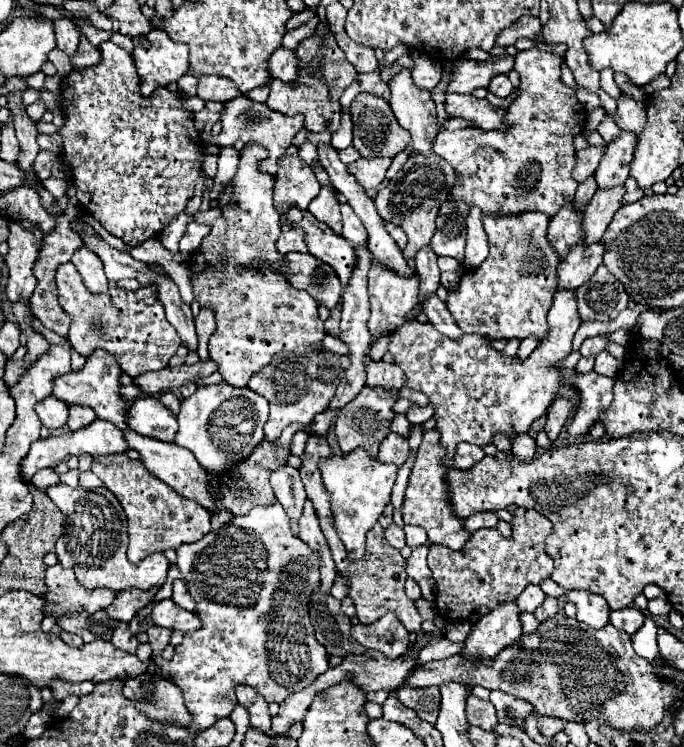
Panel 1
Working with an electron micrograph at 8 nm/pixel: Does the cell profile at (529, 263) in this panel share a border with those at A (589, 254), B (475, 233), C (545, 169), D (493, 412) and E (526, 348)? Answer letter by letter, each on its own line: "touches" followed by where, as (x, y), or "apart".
A: touches (556, 274)
B: touches (487, 243)
C: touches (516, 214)
D: touches (546, 318)
E: touches (531, 335)

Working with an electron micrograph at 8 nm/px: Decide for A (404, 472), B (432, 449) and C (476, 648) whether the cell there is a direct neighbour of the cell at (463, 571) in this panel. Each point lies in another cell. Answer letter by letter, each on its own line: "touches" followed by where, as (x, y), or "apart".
A: apart
B: touches (451, 547)
C: touches (501, 603)

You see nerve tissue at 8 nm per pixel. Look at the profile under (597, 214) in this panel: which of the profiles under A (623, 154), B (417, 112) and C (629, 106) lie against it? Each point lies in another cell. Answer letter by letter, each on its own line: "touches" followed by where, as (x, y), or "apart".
A: touches (610, 187)
B: apart
C: apart

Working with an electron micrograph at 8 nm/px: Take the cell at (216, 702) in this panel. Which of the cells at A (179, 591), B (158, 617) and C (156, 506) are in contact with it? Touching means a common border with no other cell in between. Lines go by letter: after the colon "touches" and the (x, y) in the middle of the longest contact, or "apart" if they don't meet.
A: touches (189, 594)
B: touches (200, 624)
C: touches (194, 541)

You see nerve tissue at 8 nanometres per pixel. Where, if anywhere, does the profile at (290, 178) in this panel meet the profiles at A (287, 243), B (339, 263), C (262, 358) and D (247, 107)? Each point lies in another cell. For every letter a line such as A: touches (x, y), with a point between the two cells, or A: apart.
A: apart
B: touches (296, 205)
C: touches (273, 197)
D: touches (278, 164)

